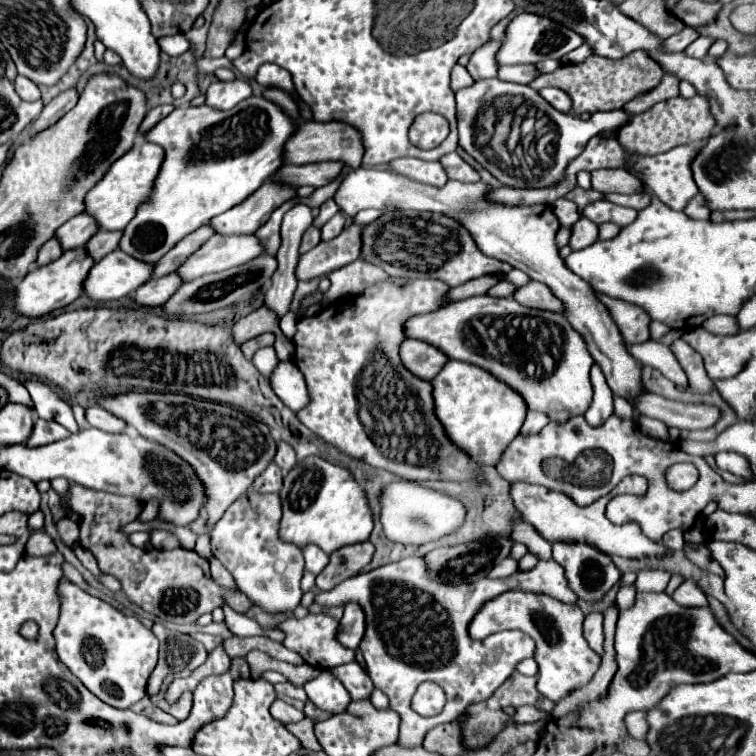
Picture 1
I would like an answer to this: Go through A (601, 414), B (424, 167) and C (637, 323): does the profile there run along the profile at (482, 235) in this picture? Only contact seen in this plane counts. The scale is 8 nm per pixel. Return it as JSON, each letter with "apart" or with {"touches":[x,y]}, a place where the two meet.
{"A":{"touches":[605,378]},"B":{"touches":[415,180]},"C":{"touches":[612,318]}}

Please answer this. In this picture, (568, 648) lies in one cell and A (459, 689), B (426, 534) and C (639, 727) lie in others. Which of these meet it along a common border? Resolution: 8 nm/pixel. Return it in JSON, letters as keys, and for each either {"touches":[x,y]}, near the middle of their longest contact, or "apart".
{"A":{"touches":[513,629]},"B":"apart","C":"apart"}

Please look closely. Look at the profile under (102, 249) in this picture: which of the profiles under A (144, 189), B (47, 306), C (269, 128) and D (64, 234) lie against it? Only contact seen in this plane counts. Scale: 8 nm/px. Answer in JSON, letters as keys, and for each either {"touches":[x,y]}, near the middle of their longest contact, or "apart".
{"A":{"touches":[110,230]},"B":{"touches":[89,254]},"C":{"touches":[120,239]},"D":{"touches":[91,238]}}

